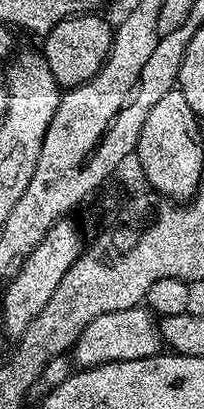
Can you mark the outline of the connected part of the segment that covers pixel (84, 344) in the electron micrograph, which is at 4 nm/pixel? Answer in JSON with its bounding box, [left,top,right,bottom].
[71,305,163,368]

